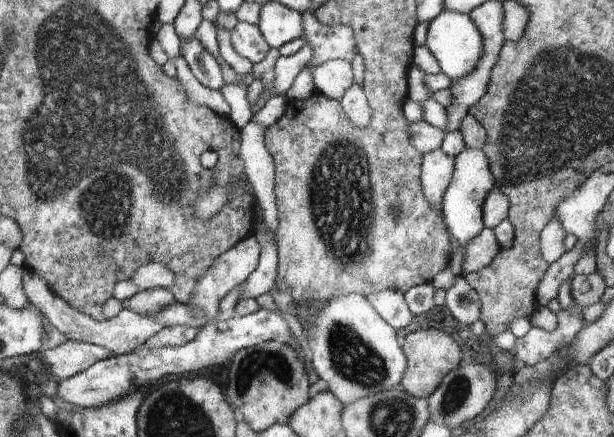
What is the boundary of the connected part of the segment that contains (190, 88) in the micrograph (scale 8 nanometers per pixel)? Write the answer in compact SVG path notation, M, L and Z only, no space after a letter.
M182 57L175 60L175 65L177 66L176 78L184 87L185 95L190 102L193 102L199 107L209 108L209 110L216 114L222 116L229 115L229 104L227 104L227 100L225 100L221 92L211 91L205 86L202 86L190 72L189 66Z

